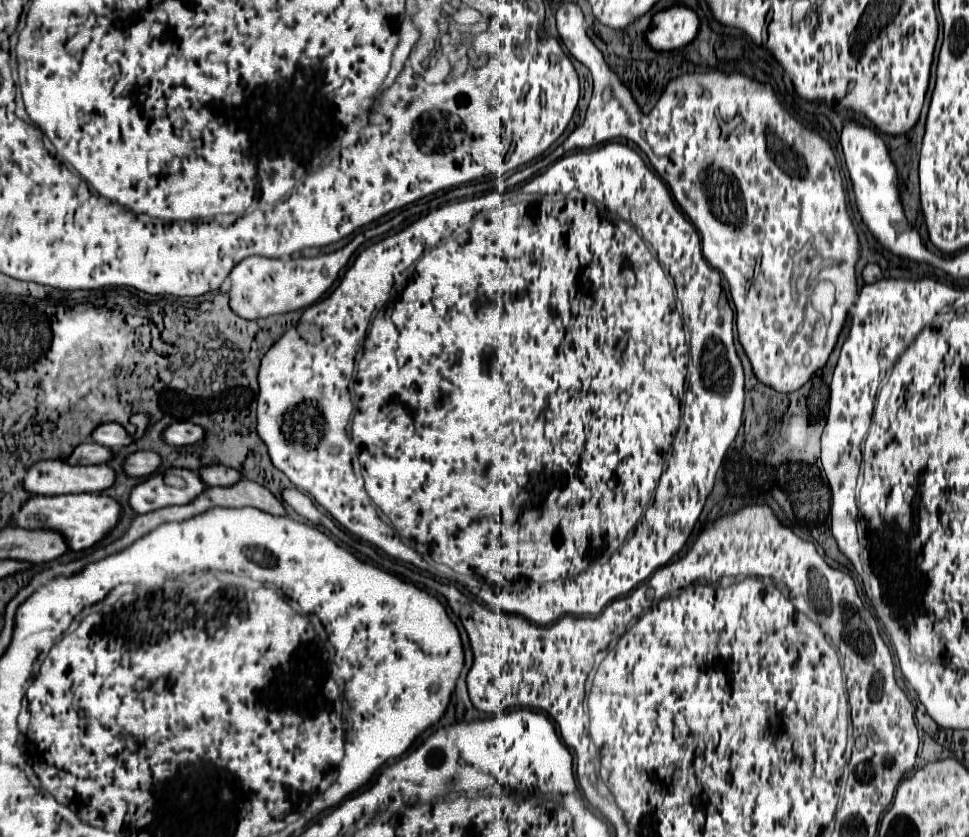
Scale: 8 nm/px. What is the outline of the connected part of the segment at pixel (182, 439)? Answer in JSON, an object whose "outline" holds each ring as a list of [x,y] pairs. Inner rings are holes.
{"outline":[[[173,422],[163,430],[163,440],[173,446],[195,444],[201,438],[203,438],[203,428],[189,422]]]}

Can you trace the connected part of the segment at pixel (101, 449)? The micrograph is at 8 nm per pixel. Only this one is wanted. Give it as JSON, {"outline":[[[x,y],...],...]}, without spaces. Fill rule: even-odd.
{"outline":[[[83,442],[75,448],[75,452],[71,456],[65,458],[67,464],[103,464],[105,460],[109,460],[111,450],[107,450],[105,446],[99,446],[95,442]]]}

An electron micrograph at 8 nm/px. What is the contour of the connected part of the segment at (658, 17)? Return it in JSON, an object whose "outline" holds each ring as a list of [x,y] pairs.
{"outline":[[[671,6],[657,12],[651,20],[651,30],[645,32],[647,44],[661,50],[675,50],[689,44],[699,28],[699,18],[685,6]]]}

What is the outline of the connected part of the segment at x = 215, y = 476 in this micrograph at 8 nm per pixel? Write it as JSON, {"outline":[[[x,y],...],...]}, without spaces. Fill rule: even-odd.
{"outline":[[[221,464],[201,466],[197,470],[197,474],[207,486],[227,486],[227,484],[233,484],[237,478],[241,478],[241,474],[237,470],[221,466]]]}

